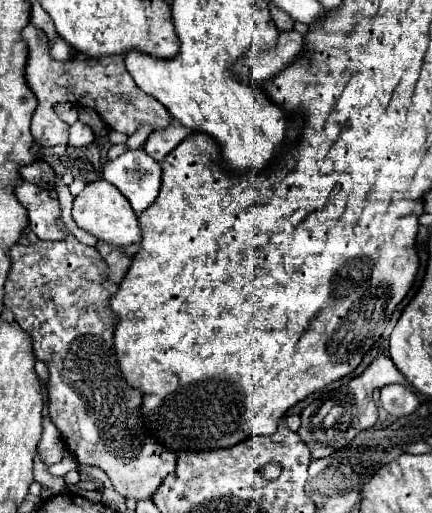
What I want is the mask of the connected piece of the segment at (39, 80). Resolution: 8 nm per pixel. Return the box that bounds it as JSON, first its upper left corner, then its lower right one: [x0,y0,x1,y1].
[22,24,170,146]

